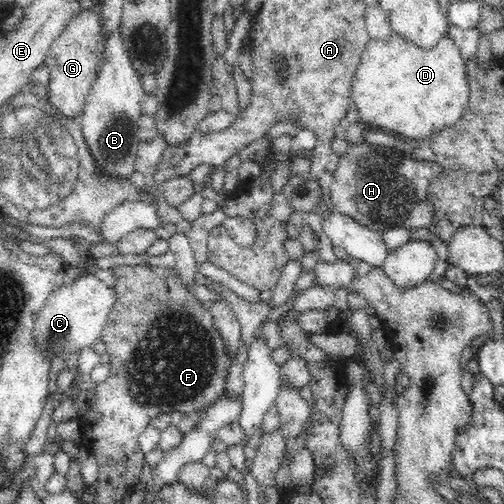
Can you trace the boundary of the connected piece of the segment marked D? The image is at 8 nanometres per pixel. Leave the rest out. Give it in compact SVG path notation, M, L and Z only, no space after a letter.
M392 33L386 40L370 39L362 53L358 68L352 79L351 98L359 112L359 120L375 130L387 131L403 141L424 140L434 132L450 128L468 108L469 86L466 61L449 35L440 38L434 48L420 48Z

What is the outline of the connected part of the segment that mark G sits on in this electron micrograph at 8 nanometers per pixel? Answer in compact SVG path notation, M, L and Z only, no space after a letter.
M82 10L67 22L65 30L50 45L43 62L50 68L46 101L48 113L60 112L64 118L74 121L81 116L85 100L92 88L91 84L99 72L104 39L100 16L94 10Z

